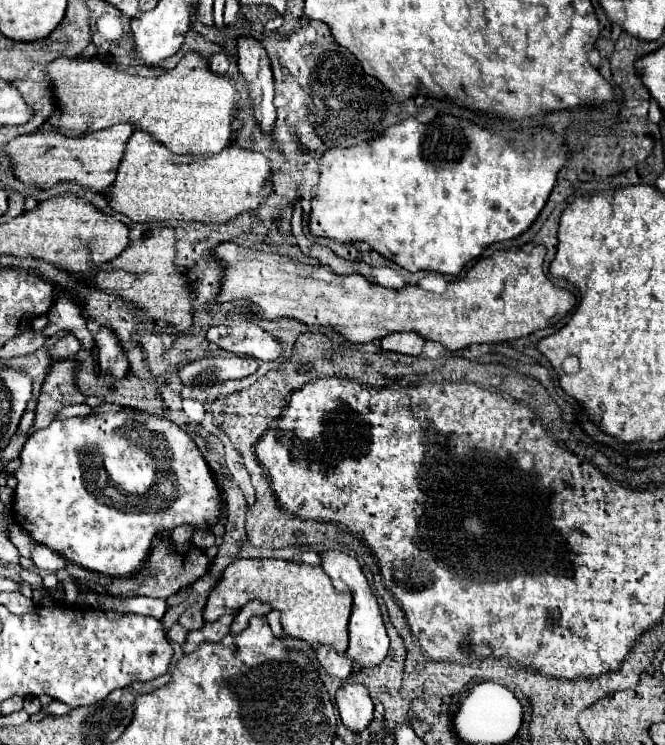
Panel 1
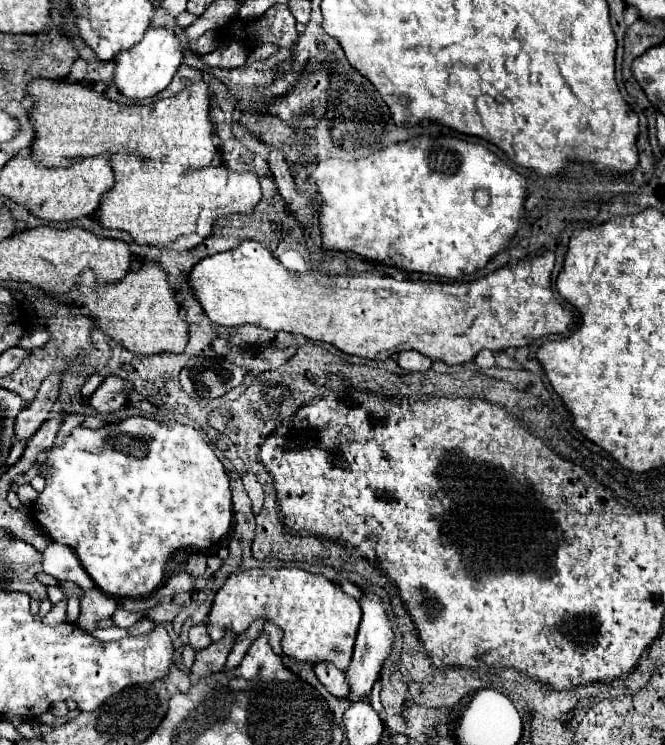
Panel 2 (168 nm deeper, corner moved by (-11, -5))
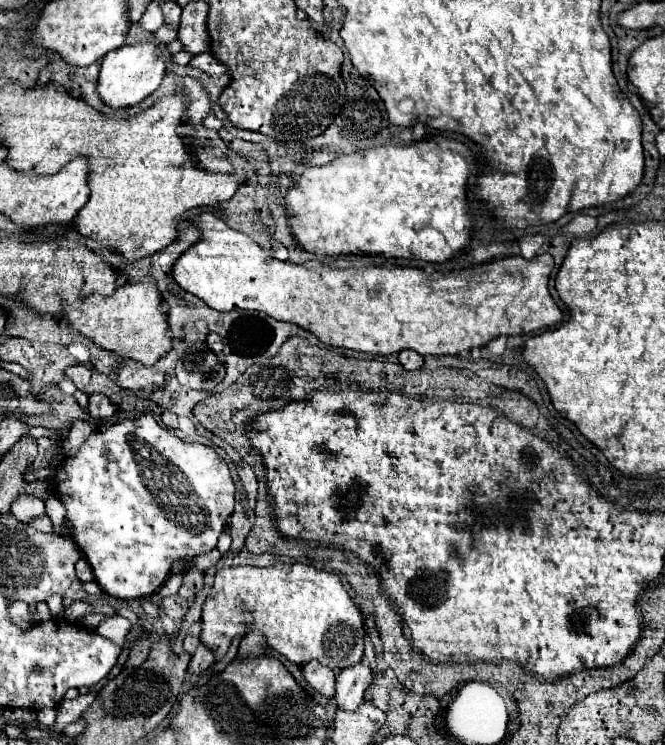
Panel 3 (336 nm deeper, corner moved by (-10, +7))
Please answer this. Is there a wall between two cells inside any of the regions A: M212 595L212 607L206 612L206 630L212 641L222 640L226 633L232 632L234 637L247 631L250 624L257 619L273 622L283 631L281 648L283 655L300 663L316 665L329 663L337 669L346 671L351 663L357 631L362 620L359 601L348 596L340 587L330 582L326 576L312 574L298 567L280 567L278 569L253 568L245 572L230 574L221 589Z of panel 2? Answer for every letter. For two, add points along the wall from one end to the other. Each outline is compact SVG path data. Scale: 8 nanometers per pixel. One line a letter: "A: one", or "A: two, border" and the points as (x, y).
A: one

